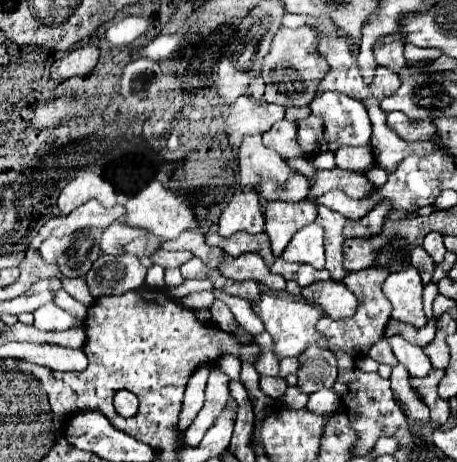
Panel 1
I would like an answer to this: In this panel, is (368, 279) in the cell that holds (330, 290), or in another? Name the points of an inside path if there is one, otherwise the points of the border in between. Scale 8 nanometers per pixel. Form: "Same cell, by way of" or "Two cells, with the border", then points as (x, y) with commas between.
Two cells, with the border (325, 316), (335, 320), (347, 319), (353, 317), (354, 313), (356, 313), (359, 301), (354, 293), (352, 293), (352, 290), (348, 289), (342, 282)

